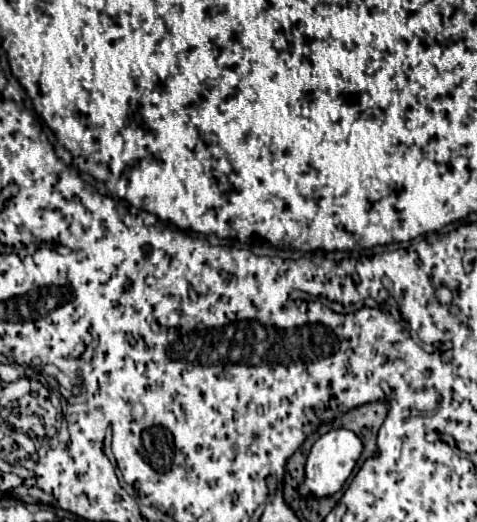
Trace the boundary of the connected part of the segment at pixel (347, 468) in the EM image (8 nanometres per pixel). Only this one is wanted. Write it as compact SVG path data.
M335 429L325 435L321 435L315 445L311 447L311 453L305 463L305 477L303 477L303 497L331 497L333 493L341 491L345 481L351 477L359 457L363 451L361 439L347 429Z

